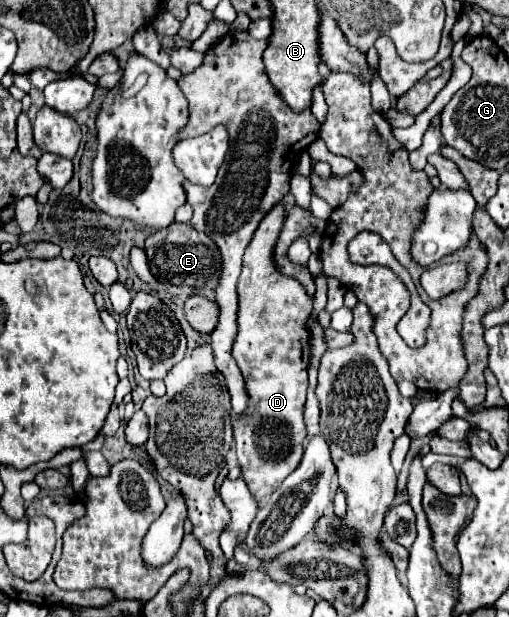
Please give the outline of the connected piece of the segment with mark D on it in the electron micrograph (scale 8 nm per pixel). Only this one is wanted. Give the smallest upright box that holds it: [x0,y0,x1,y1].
[231,204,313,506]

